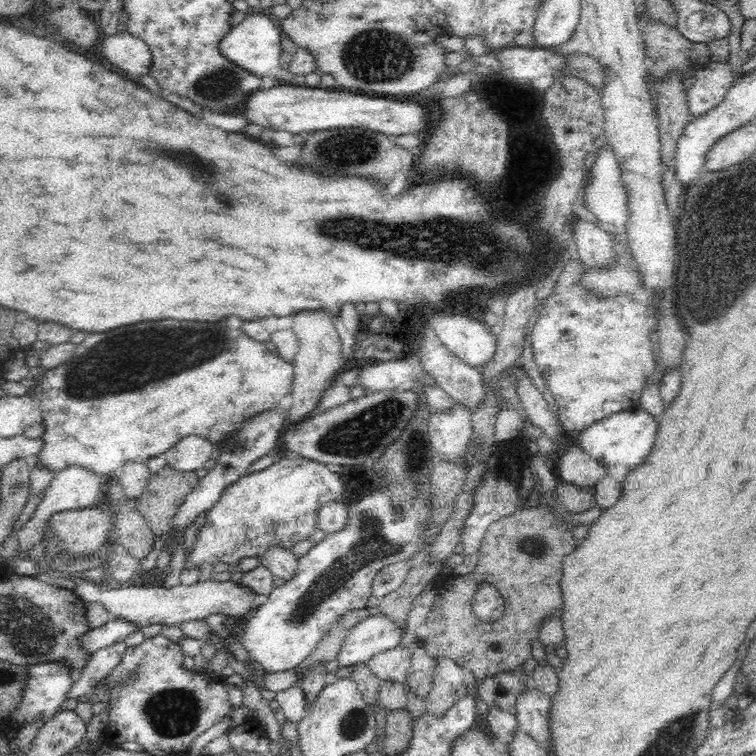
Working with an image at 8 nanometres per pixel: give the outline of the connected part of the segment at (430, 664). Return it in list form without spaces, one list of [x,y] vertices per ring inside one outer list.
[[[422,645],[417,646],[414,656],[411,658],[411,667],[408,670],[408,676],[406,676],[407,688],[424,699],[436,677],[436,664],[436,659],[428,657]]]

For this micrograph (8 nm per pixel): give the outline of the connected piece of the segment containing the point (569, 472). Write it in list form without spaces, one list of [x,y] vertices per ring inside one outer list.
[[[578,444],[568,448],[557,464],[558,474],[564,482],[587,489],[593,489],[608,472],[608,468],[586,454]]]

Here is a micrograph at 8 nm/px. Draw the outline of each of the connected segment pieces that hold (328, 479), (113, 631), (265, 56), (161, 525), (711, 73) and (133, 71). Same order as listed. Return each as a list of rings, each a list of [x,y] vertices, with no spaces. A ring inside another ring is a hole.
[[[285,456],[278,462],[258,472],[242,475],[234,484],[230,484],[220,500],[206,512],[206,524],[198,530],[195,536],[194,548],[186,555],[186,569],[199,567],[206,562],[212,566],[218,562],[227,565],[238,564],[242,558],[263,556],[271,547],[280,547],[286,550],[292,548],[300,540],[318,528],[320,513],[326,504],[339,504],[344,497],[344,480],[338,478],[320,462],[314,462],[298,456]]]
[[[112,618],[102,627],[96,627],[90,632],[86,632],[79,645],[87,654],[94,654],[100,648],[123,642],[129,634],[140,630],[140,628],[142,627],[130,623],[130,620],[125,620],[125,618]]]
[[[256,10],[234,26],[220,42],[218,51],[236,67],[252,73],[270,83],[281,80],[283,69],[281,67],[280,55],[282,52],[282,38],[284,34],[276,27],[277,20],[268,11]]]
[[[166,464],[149,476],[142,497],[133,505],[144,516],[154,535],[164,536],[170,530],[180,505],[199,482],[194,471],[182,472]]]
[[[729,60],[706,62],[698,66],[694,85],[688,88],[687,104],[692,118],[703,115],[724,100],[728,89],[732,87],[734,75]]]
[[[127,31],[104,40],[103,52],[110,63],[130,76],[142,77],[150,73],[151,53],[140,38],[132,37]]]

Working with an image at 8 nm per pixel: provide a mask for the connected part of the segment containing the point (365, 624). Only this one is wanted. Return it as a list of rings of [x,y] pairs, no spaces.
[[[382,614],[368,616],[346,635],[337,654],[339,666],[367,663],[374,655],[396,648],[403,636],[403,628]]]

